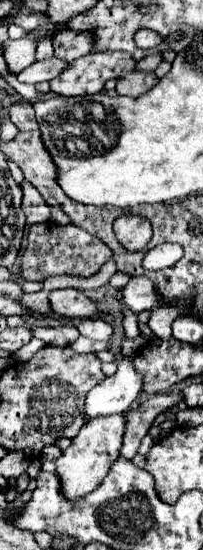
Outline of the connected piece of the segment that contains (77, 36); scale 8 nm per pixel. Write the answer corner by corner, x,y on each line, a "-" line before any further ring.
64,29
56,37
52,37
56,57
62,61
74,61
78,57
84,57
92,53
94,49
94,35
88,31
72,31

